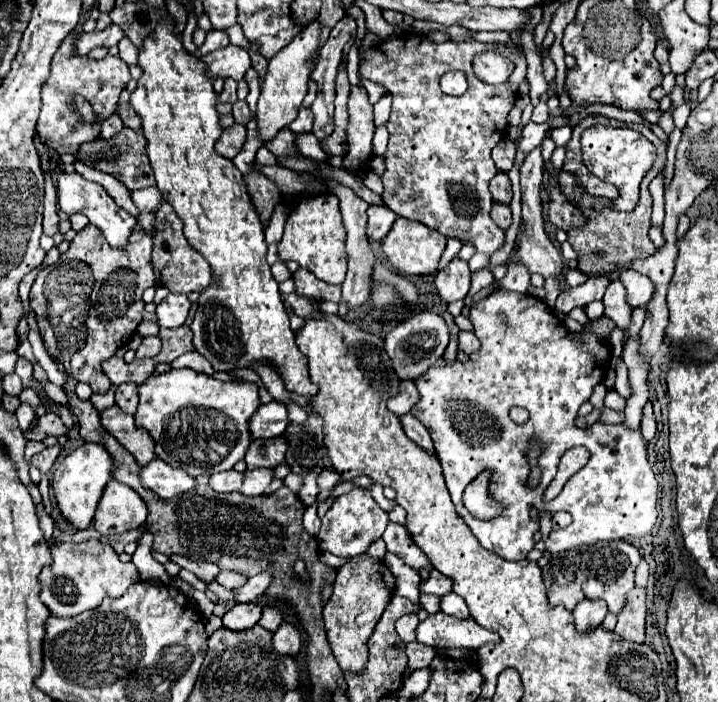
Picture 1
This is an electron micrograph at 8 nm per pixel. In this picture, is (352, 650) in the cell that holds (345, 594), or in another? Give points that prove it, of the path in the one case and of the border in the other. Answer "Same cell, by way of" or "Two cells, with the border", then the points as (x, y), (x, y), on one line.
Same cell, by way of (350, 622)

